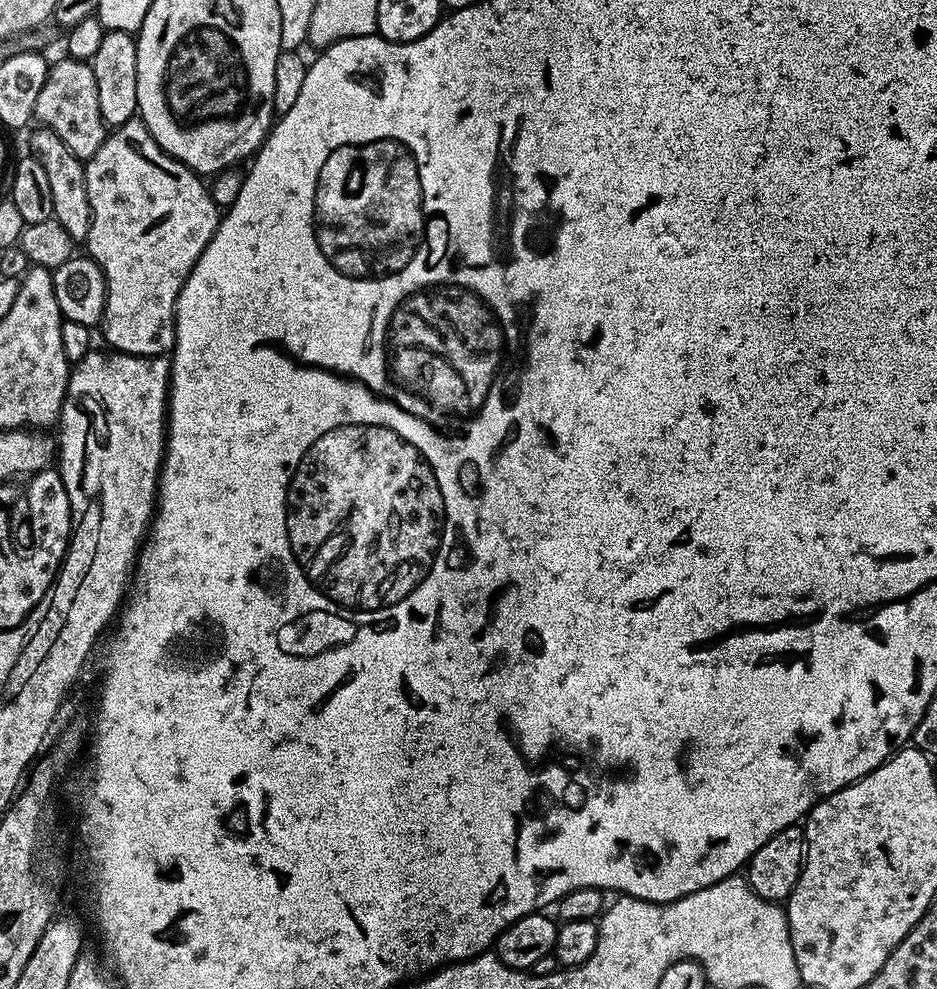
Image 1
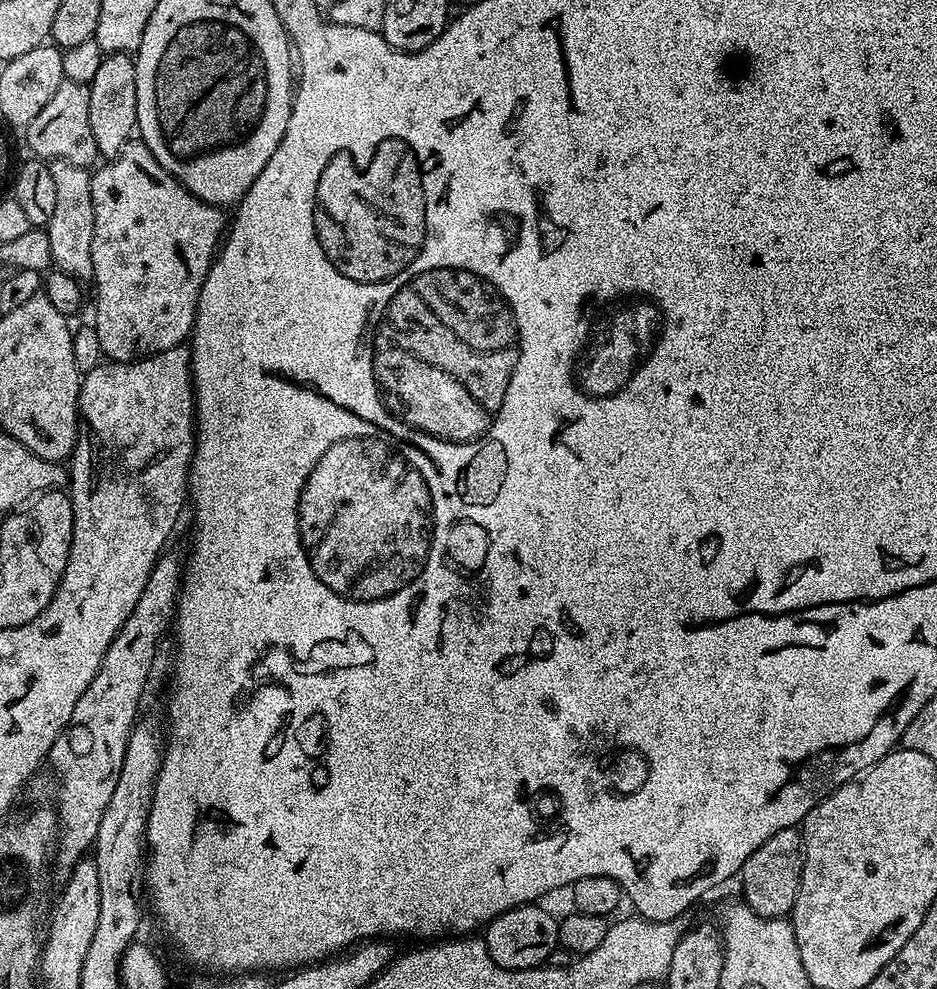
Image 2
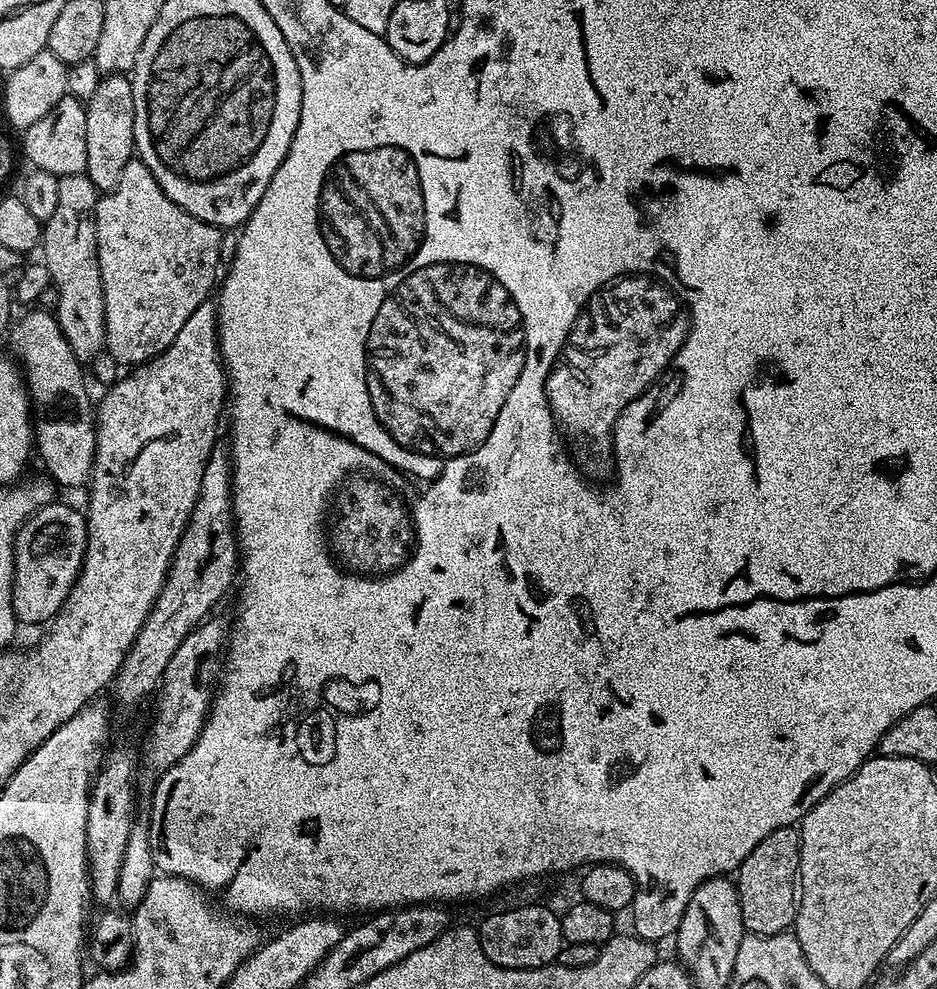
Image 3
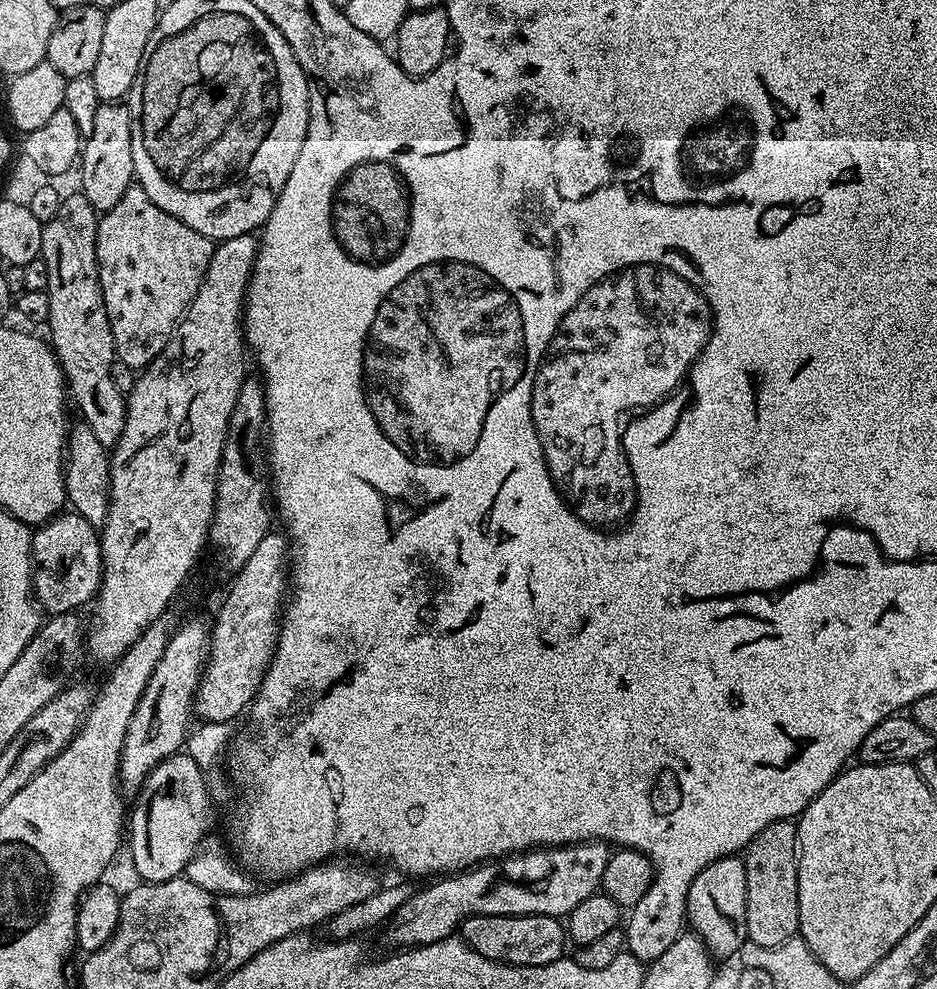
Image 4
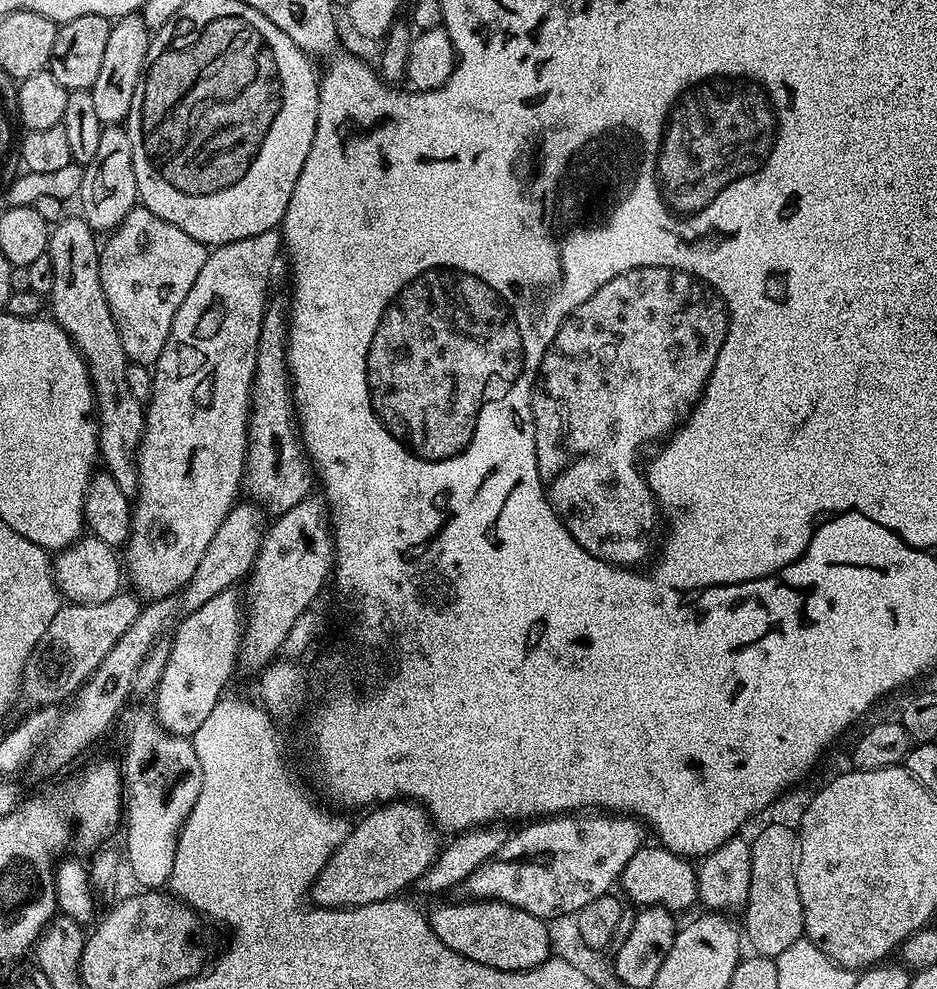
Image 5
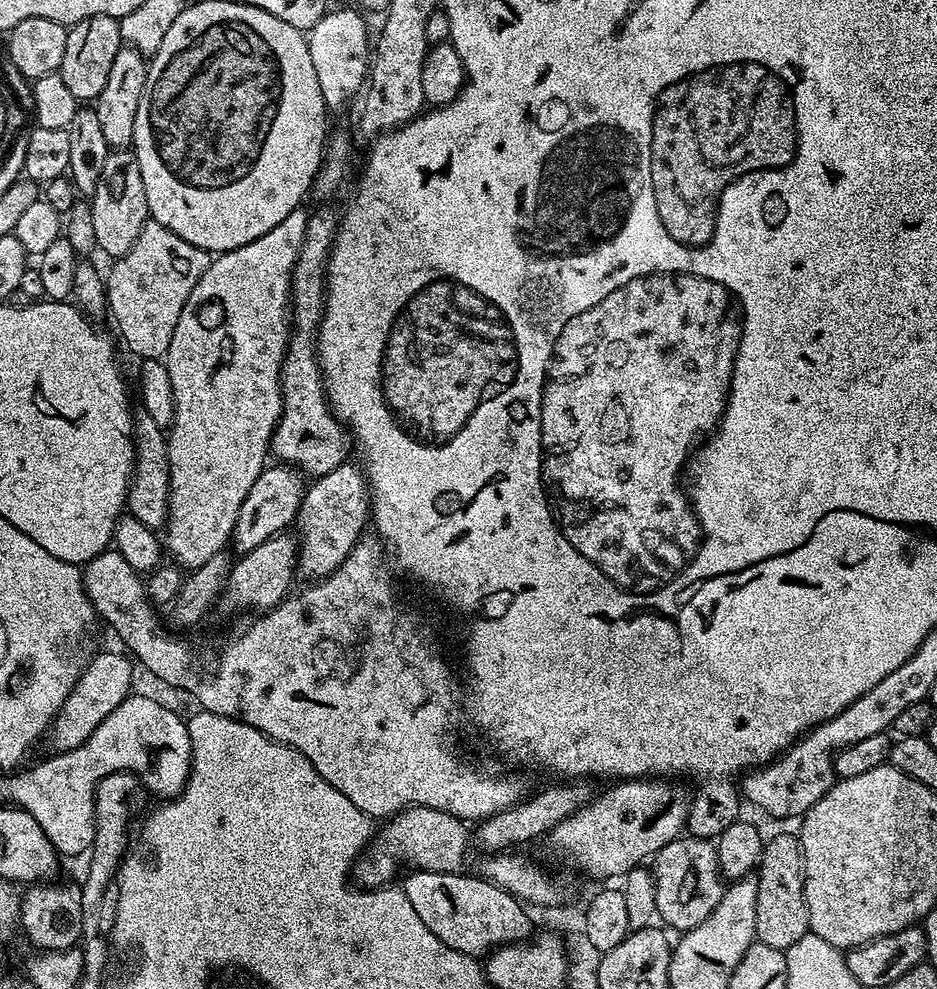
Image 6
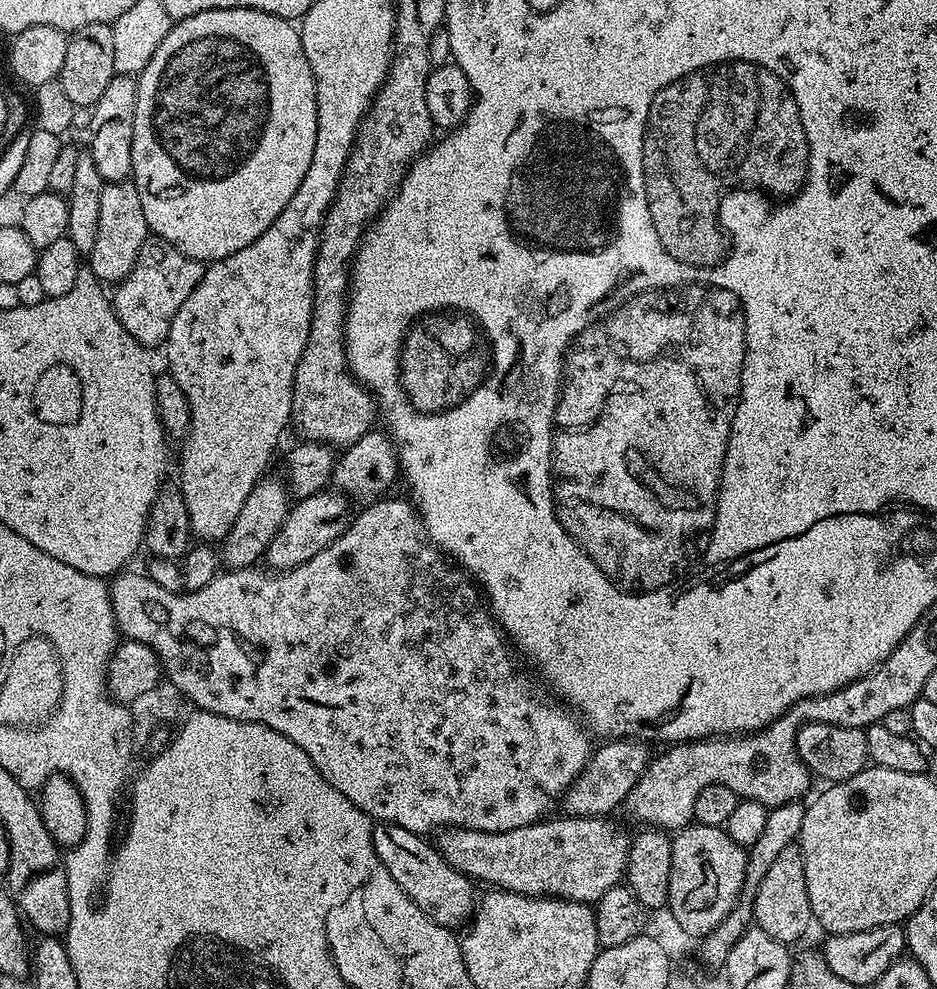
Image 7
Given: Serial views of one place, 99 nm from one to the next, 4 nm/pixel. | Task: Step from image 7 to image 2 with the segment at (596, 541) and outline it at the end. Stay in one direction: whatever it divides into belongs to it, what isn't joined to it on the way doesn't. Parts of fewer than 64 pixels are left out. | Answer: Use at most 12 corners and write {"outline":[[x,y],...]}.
{"outline":[[624,302],[597,324],[579,365],[589,396],[618,391],[652,350],[662,320]]}

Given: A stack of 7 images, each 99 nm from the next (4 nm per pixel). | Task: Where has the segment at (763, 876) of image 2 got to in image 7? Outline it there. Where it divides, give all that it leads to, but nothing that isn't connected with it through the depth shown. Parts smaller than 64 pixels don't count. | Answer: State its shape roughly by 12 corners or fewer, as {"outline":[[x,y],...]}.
{"outline":[[782,850],[752,902],[755,927],[789,946],[813,927],[804,855]]}

